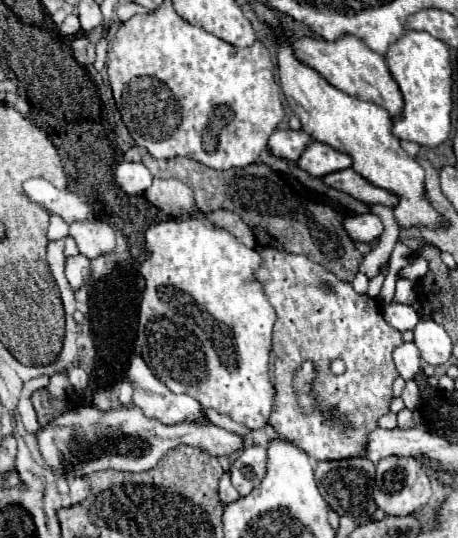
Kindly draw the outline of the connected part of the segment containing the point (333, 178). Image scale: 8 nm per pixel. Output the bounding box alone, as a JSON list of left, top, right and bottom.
[320,168,398,208]

